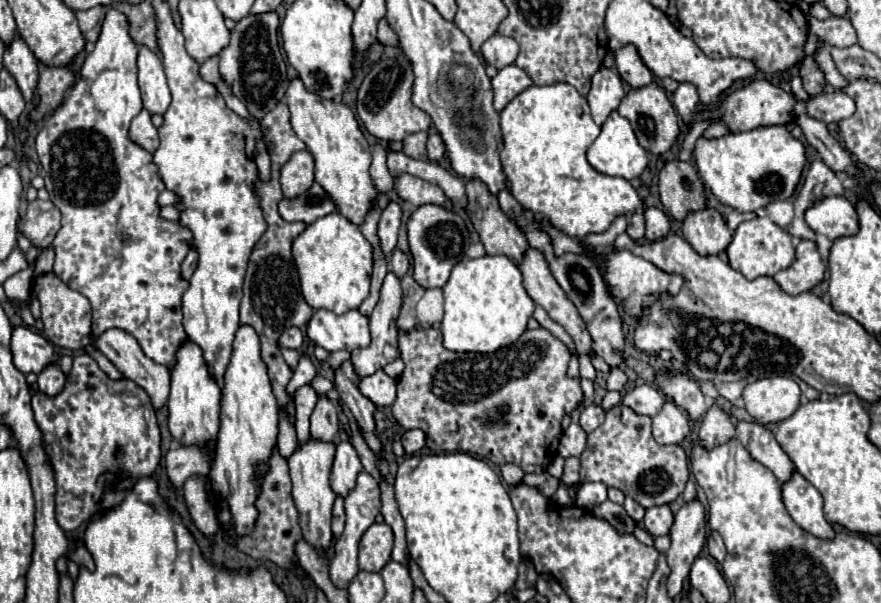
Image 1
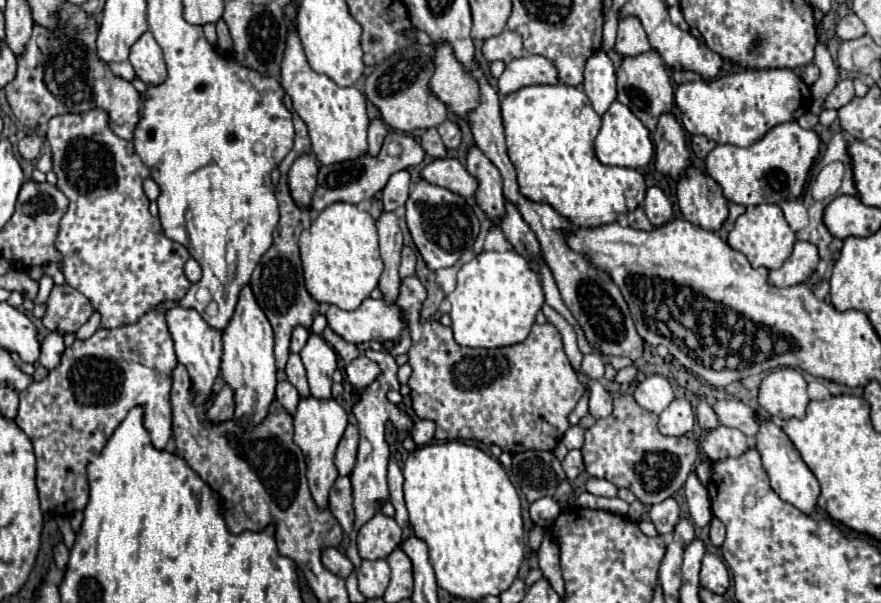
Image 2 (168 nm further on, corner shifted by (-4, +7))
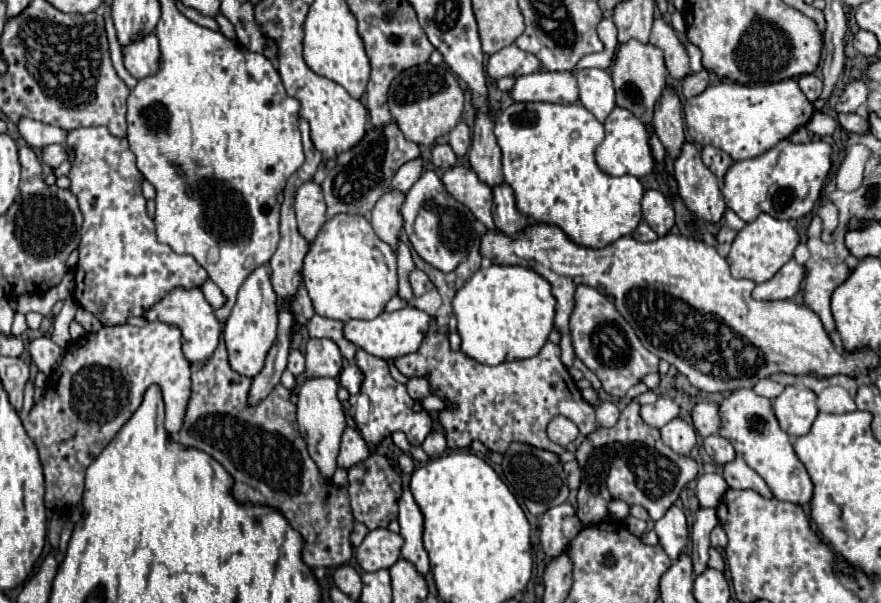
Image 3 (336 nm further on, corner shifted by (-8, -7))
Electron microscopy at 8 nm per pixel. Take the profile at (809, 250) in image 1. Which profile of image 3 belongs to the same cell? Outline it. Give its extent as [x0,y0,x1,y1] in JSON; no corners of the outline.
[752,259,806,301]

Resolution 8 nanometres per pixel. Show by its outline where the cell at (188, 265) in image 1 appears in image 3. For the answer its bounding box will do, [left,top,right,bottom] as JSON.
[200,279,224,309]

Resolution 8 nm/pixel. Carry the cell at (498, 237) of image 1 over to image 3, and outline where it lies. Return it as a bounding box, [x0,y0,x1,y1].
[468,113,504,187]

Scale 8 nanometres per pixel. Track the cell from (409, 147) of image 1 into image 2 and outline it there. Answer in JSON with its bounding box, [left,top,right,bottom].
[422,127,446,157]

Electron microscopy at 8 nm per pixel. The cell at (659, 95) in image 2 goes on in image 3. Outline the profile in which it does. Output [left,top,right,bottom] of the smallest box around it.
[612,39,668,127]

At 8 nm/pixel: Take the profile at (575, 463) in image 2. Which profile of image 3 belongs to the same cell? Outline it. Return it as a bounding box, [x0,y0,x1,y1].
[564,461,580,489]

